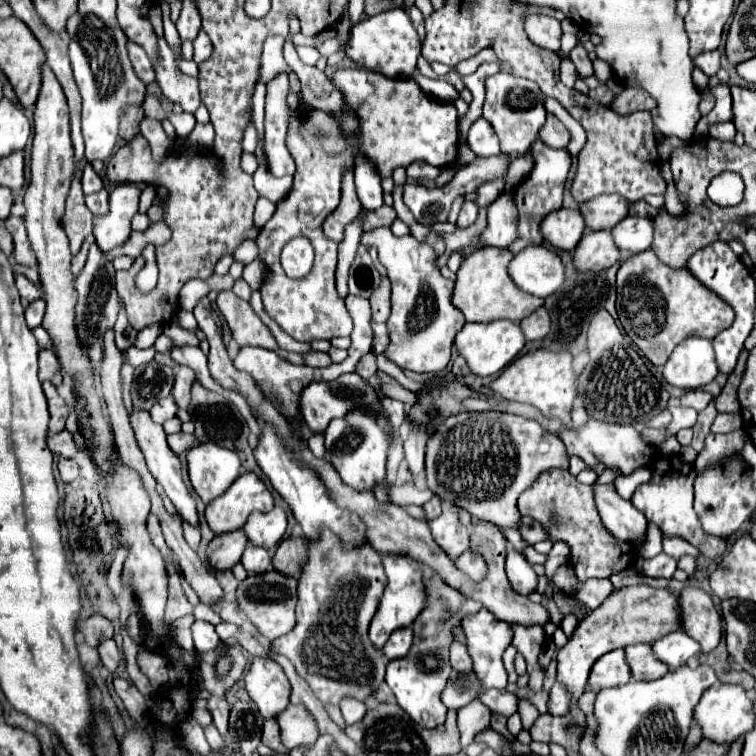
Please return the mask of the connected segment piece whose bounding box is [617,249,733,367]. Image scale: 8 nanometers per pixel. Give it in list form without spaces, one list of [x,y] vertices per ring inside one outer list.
[[[651,249],[643,253],[635,253],[621,263],[617,273],[617,311],[619,311],[619,321],[627,331],[627,335],[631,337],[631,341],[645,353],[645,357],[655,367],[663,367],[663,363],[669,359],[673,349],[683,339],[691,335],[713,339],[733,323],[733,311],[727,303],[723,303],[723,299],[719,299],[713,291],[707,291],[707,287],[695,281],[695,277],[687,269],[671,269],[665,263],[661,263]]]

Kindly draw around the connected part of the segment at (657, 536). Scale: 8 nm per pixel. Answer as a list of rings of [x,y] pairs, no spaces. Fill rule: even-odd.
[[[649,522],[647,539],[643,544],[640,554],[645,559],[651,559],[663,551],[662,548],[663,534],[659,527],[653,522]]]

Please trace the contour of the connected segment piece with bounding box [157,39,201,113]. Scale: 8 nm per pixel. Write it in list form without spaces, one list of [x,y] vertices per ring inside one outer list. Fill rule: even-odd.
[[[158,39],[159,69],[157,69],[157,83],[167,99],[173,103],[181,103],[183,111],[195,113],[201,104],[200,90],[197,79],[183,75],[175,67],[173,51],[170,51],[165,39]]]

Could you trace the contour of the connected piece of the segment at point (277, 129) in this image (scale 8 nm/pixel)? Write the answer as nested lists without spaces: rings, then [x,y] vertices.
[[[279,73],[267,83],[265,95],[265,159],[267,167],[275,177],[293,175],[295,161],[285,147],[287,135],[287,91],[289,91],[289,73]]]

